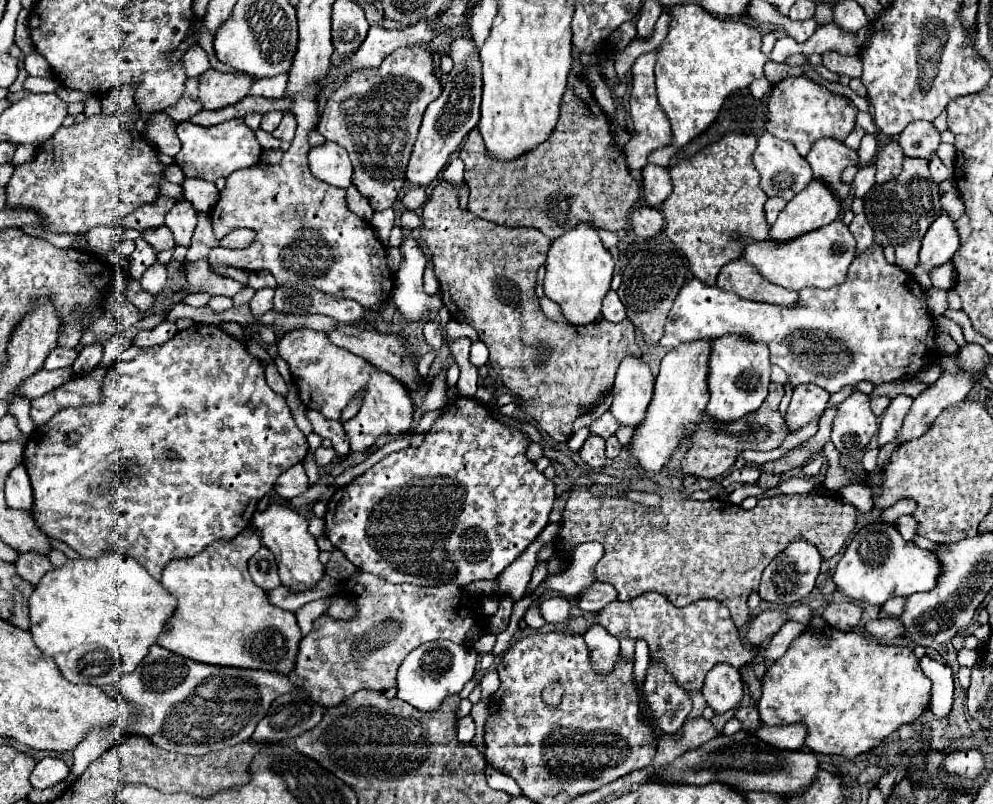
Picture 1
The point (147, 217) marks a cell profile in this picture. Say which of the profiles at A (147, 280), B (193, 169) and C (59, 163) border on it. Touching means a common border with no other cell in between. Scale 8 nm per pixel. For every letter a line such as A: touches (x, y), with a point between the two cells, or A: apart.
A: apart
B: apart
C: touches (135, 209)

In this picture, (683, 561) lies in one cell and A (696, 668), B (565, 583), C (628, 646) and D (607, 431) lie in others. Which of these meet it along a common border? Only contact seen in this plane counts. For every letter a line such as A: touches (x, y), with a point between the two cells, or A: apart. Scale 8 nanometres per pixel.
A: touches (686, 604)
B: touches (595, 563)
C: apart
D: apart

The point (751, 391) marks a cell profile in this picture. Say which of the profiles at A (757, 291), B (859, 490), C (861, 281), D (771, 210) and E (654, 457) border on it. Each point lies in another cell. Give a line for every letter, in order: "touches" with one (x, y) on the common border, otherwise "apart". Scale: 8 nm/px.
A: apart
B: apart
C: touches (751, 340)
D: apart
E: touches (707, 376)

